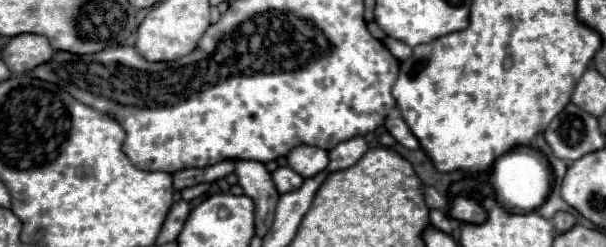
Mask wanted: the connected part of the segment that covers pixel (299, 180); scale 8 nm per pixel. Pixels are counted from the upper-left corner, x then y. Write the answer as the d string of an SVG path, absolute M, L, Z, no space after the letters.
M289 166L277 168L277 170L273 172L273 182L275 182L279 194L287 194L287 192L297 190L297 188L303 184L303 180L305 180L305 178L299 176L299 174L295 174Z

